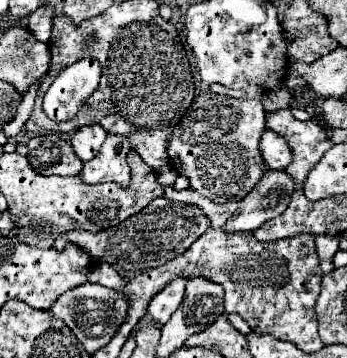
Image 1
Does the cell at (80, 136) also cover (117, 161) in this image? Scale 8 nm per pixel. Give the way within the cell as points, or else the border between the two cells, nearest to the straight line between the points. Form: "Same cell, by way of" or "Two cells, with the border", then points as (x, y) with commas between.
Two cells, with the border (84, 162), (91, 161), (91, 159), (93, 159), (93, 157), (97, 155), (100, 146), (105, 142), (105, 139), (107, 138), (108, 134)

